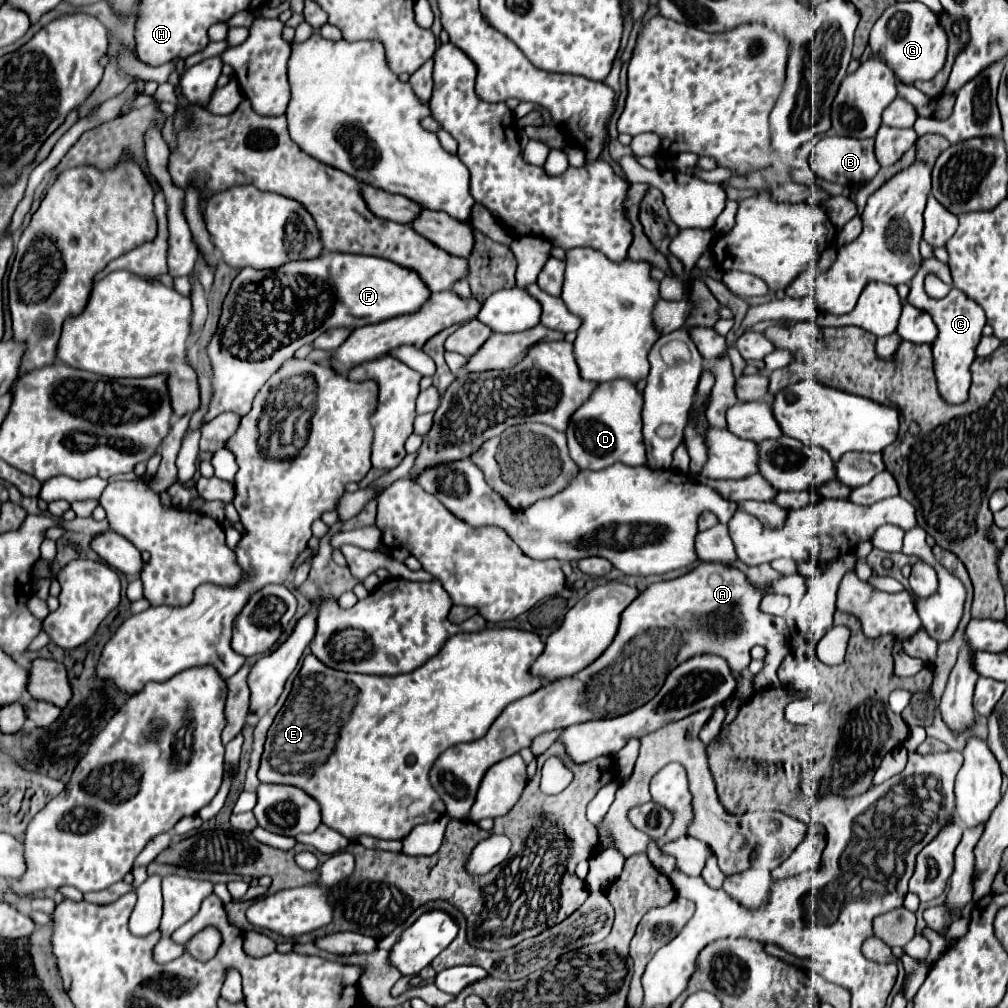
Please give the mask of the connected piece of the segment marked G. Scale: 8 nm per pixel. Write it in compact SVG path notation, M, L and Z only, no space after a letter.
M894 3L890 5L870 31L870 47L886 61L896 77L904 83L928 81L946 63L948 35L940 25L940 17L922 3Z

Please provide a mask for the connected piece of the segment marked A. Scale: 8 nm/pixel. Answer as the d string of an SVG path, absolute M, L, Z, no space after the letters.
M706 561L698 563L694 569L690 569L686 575L670 579L670 581L658 581L648 585L622 613L620 629L610 643L610 647L586 669L580 673L548 683L534 691L532 695L526 695L514 703L510 703L502 715L492 723L490 731L484 735L484 739L462 743L456 747L450 747L440 755L436 765L432 767L430 781L440 799L446 805L446 815L452 819L468 819L470 807L476 801L476 791L480 787L480 781L488 767L494 763L506 759L508 755L514 755L522 747L530 747L532 739L544 731L570 727L574 723L584 723L590 719L606 719L606 717L618 717L624 713L634 711L636 707L648 703L664 685L666 675L676 669L680 663L698 657L714 653L718 657L724 657L730 665L730 671L736 677L752 681L752 675L748 671L750 665L750 649L754 645L786 645L786 627L782 617L766 615L760 611L760 601L764 597L764 591L754 585L740 569L728 567L722 563Z

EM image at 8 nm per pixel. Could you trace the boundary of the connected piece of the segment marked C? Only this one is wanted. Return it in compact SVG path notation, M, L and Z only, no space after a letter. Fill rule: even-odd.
M924 259L924 265L920 267L920 271L916 273L916 277L910 283L910 292L908 294L908 303L924 309L926 313L932 315L934 323L938 325L940 334L936 341L932 344L932 353L934 353L934 365L936 365L936 377L938 377L938 389L942 393L942 397L946 401L952 403L962 403L968 399L968 389L970 389L970 373L968 367L970 363L976 359L976 347L982 339L982 329L986 325L986 315L984 309L980 305L976 305L974 299L970 299L966 293L962 293L960 289L956 289L952 285L952 275L950 275L950 267L938 259ZM926 275L936 275L940 281L948 283L952 289L946 297L942 299L934 299L924 291L924 279Z

